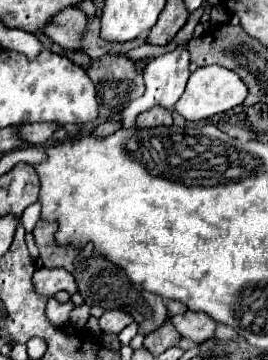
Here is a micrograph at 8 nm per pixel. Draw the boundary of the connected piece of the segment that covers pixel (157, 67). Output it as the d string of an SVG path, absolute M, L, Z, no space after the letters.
M179 46L177 50L173 52L167 52L159 58L153 58L147 62L145 70L143 70L143 80L145 80L145 94L141 98L137 98L135 102L131 102L125 110L119 112L121 116L121 122L125 128L131 128L137 120L137 116L141 112L147 112L149 108L155 108L155 106L161 106L165 110L169 110L171 114L175 114L175 102L181 98L183 90L185 90L185 84L187 84L187 78L189 78L189 54L185 50L185 46Z

